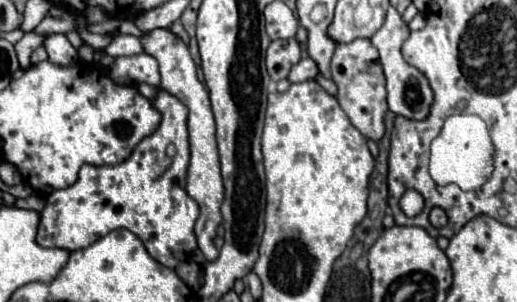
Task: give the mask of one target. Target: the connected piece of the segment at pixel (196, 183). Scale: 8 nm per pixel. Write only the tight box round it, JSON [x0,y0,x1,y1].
[141,28,225,260]

